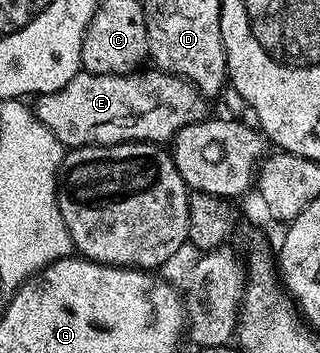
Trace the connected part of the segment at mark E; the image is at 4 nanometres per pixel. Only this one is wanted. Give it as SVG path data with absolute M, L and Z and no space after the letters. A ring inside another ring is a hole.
M80 71L63 89L41 94L32 105L33 116L44 123L63 147L121 145L124 141L166 143L192 123L207 116L207 98L191 81L175 73L121 73L96 75Z

